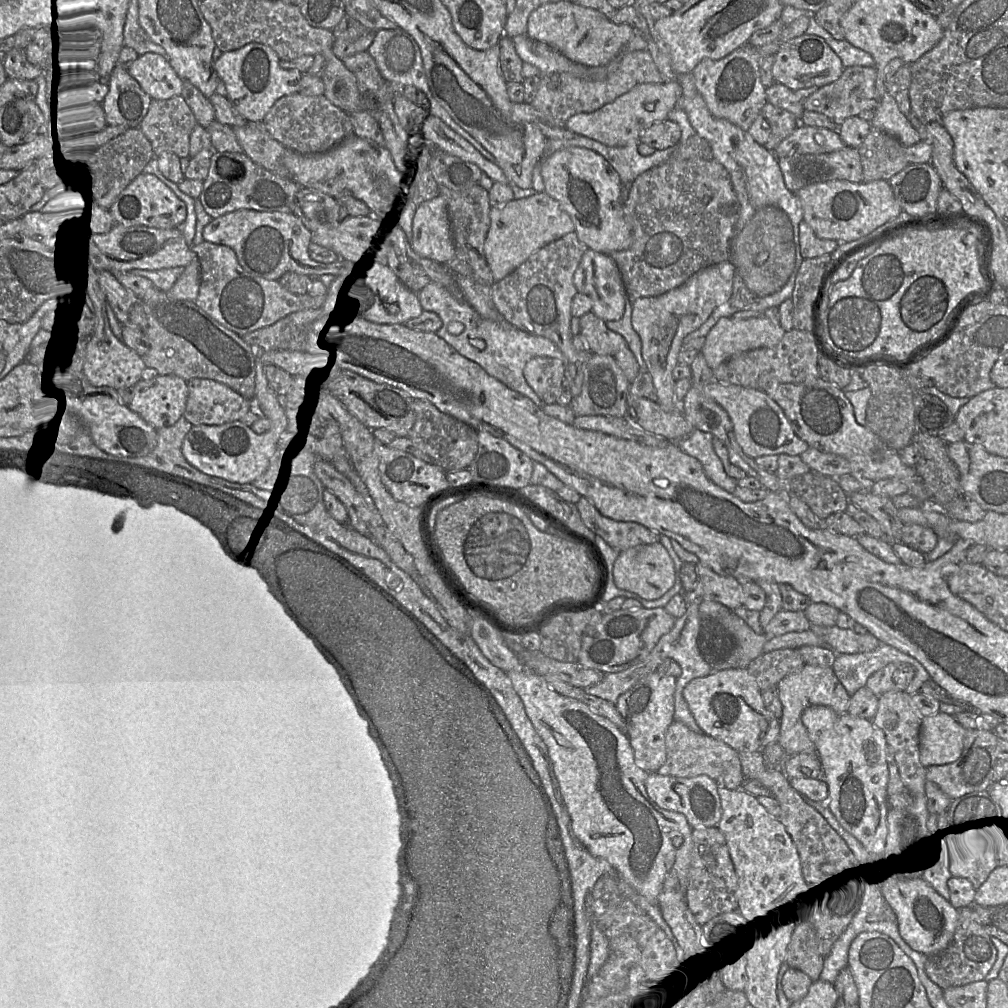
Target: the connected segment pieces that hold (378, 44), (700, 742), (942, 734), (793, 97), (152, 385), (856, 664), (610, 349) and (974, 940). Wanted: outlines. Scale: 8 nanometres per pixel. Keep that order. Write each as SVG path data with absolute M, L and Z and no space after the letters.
M401 28L397 29L380 29L375 32L373 42L369 46L367 53L373 58L381 76L395 87L413 86L421 91L427 101L430 117L439 119L444 122L451 130L460 135L468 143L470 143L484 158L497 164L495 157L488 152L480 143L478 143L469 133L463 130L444 110L432 96L427 84L424 73L422 57L419 47L415 40L407 32Z
M677 720L670 724L666 732L666 761L657 773L684 778L706 775L715 780L718 786L724 785L730 790L740 789L745 782L738 751L709 735L692 731Z
M939 711L924 716L920 728L919 754L924 767L956 761L962 753L965 728L950 714Z
M773 83L766 88L767 102L791 112L799 121L804 112L804 102L818 87L812 86L793 90L781 83Z
M160 375L140 380L134 386L130 409L154 428L174 425L184 414L187 381L177 375Z
M881 643L875 650L857 654L837 654L832 669L849 695L866 686L868 678L891 662L905 662L915 669L915 676L907 686L910 695L920 693L922 684L930 675L914 657Z
M593 312L580 317L580 332L587 350L593 354L614 356L627 346L626 340L618 333L607 328L605 322Z
M971 906L958 910L958 921L953 938L941 952L927 956L925 972L932 982L942 990L985 980L997 958L997 950L991 936L975 919Z

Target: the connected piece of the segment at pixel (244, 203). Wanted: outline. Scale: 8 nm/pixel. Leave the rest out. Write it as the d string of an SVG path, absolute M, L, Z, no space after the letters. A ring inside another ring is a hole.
M219 152L210 154L210 166L199 200L212 218L239 210L253 209L269 212L292 212L295 195L300 186L292 179L279 177L254 163L244 152ZM237 162L238 169L227 171L226 163Z

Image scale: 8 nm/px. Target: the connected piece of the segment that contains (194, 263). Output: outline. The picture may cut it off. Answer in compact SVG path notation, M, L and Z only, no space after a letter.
M195 257L187 266L158 270L133 269L128 273L149 279L154 287L177 300L196 300L200 287L200 263Z

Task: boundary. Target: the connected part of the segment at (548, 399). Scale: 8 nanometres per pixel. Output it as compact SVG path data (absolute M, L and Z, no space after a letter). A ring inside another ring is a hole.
M547 356L534 357L526 363L523 375L545 404L555 404L565 378L565 361Z

